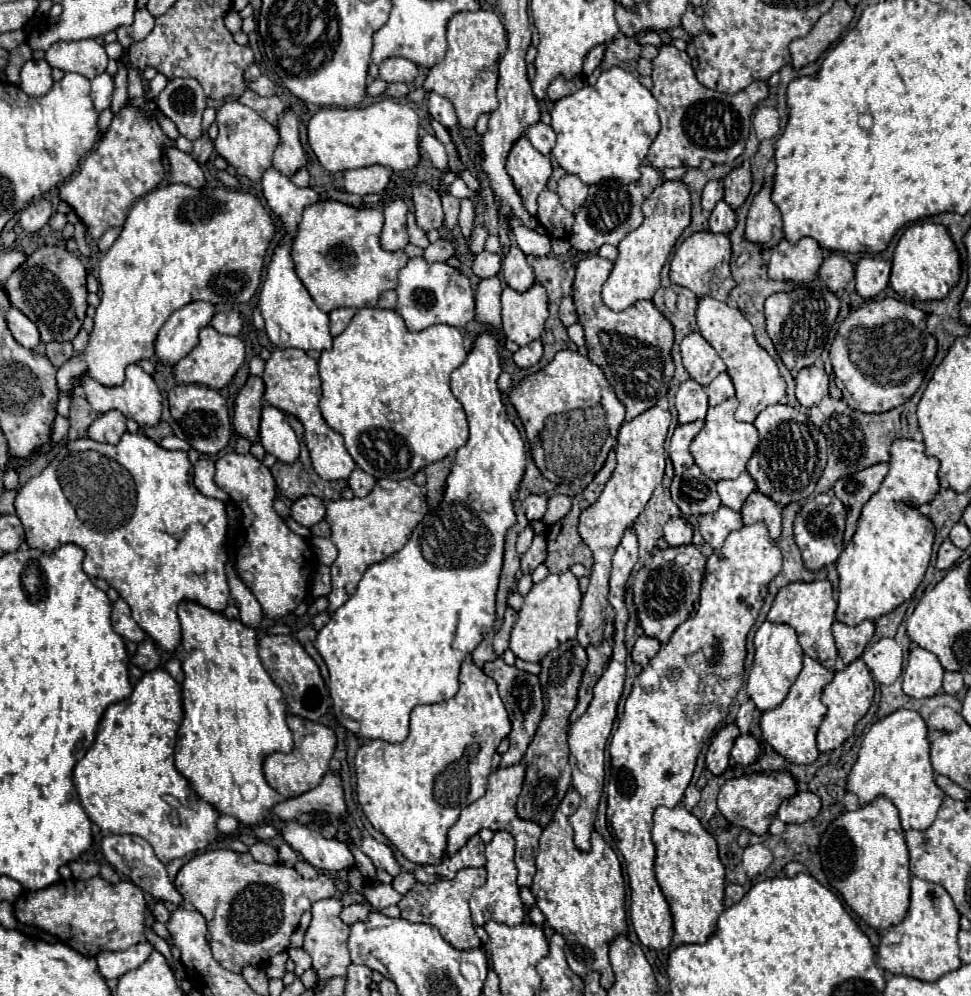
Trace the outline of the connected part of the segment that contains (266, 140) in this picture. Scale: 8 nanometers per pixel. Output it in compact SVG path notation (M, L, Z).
M238 100L226 102L218 110L216 124L218 124L218 136L214 140L216 152L228 164L232 164L238 170L238 174L248 176L250 180L260 180L260 176L264 174L264 170L268 170L272 166L272 152L274 152L276 144L280 142L280 136L278 136L276 128L272 124L268 124L252 108L240 104Z

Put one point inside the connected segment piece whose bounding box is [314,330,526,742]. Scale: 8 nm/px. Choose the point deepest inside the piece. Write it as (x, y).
(399, 641)

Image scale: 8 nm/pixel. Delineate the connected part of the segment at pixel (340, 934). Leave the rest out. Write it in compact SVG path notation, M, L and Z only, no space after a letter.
M352 868L348 872L348 882L350 882L350 888L340 896L340 898L328 898L328 900L318 900L312 904L312 922L306 930L306 936L304 936L304 950L310 952L312 956L312 968L318 972L318 978L324 980L324 978L332 978L332 976L344 976L348 966L350 966L350 954L348 954L348 946L346 946L346 940L348 940L348 932L350 932L350 926L342 922L340 918L340 912L348 906L348 904L361 903L366 900L364 898L364 886L366 886L366 880L358 868Z

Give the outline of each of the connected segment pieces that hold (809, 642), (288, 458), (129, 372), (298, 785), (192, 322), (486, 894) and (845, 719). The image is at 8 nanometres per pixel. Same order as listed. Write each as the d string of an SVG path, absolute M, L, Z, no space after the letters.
M814 580L814 582L796 582L796 584L786 584L780 588L780 592L774 598L774 604L768 612L770 622L784 622L790 624L800 640L800 646L804 654L826 666L828 670L834 670L834 662L838 658L838 650L832 638L832 622L834 622L834 612L836 612L836 600L834 600L834 590L830 580Z
M264 406L260 422L260 444L266 452L274 454L278 460L290 464L298 458L300 444L296 432L290 428L286 414L274 406Z
M130 364L130 366L126 368L126 380L124 380L124 384L120 384L120 386L104 386L104 384L100 384L98 380L92 380L90 376L82 376L80 384L82 384L82 388L84 388L86 400L90 402L90 406L92 406L96 412L120 410L126 418L136 420L140 426L142 426L142 424L146 424L146 426L156 426L158 420L160 420L160 414L162 414L162 396L160 396L160 390L158 390L156 382L152 380L152 376L146 374L138 364Z
M288 714L288 728L294 734L294 750L290 754L270 754L264 760L264 776L266 782L286 798L294 798L316 788L322 776L328 772L328 762L336 748L336 736L328 726L322 726L312 720L304 720L300 716Z
M192 302L176 310L154 340L156 358L166 366L178 364L184 356L188 356L188 352L192 352L192 348L196 348L198 334L212 316L214 306L208 302Z
M494 832L494 838L490 844L486 844L486 872L488 872L488 880L484 886L476 888L472 892L472 900L470 900L470 910L472 910L472 920L474 924L482 926L486 920L496 920L508 926L518 926L524 922L526 916L526 906L520 900L518 894L518 884L516 884L516 864L514 864L514 846L516 840L510 832Z
M862 658L848 664L842 672L836 672L834 680L822 692L822 702L826 704L828 712L826 712L820 728L818 728L818 738L816 738L818 750L830 752L830 750L838 748L852 734L854 724L868 712L872 698L874 698L874 680L872 680Z

